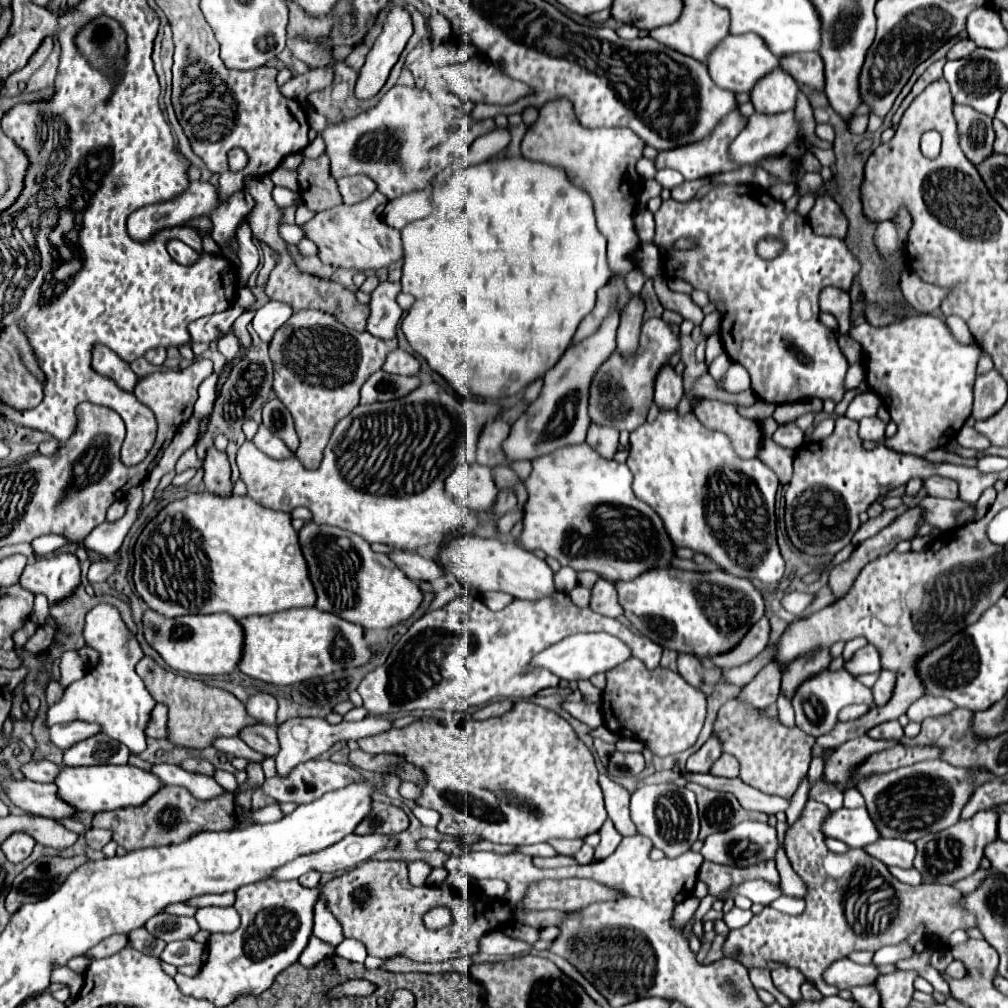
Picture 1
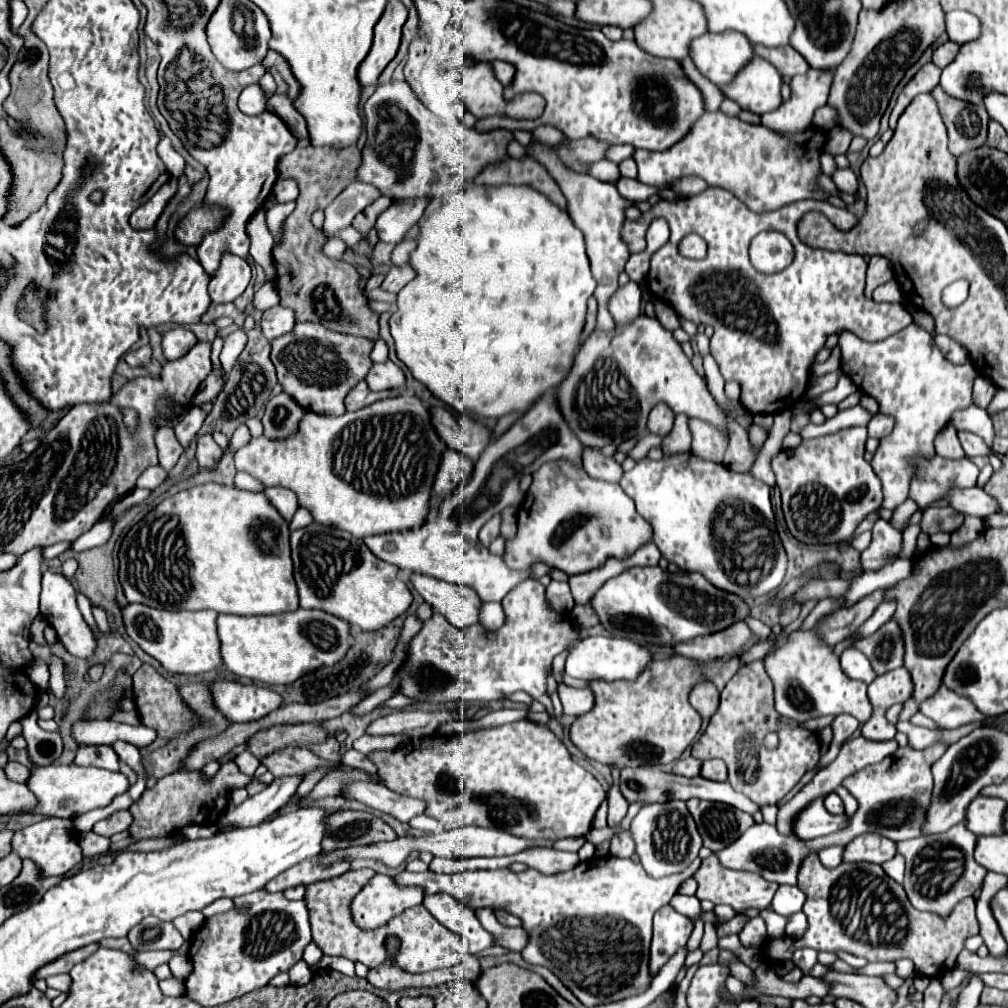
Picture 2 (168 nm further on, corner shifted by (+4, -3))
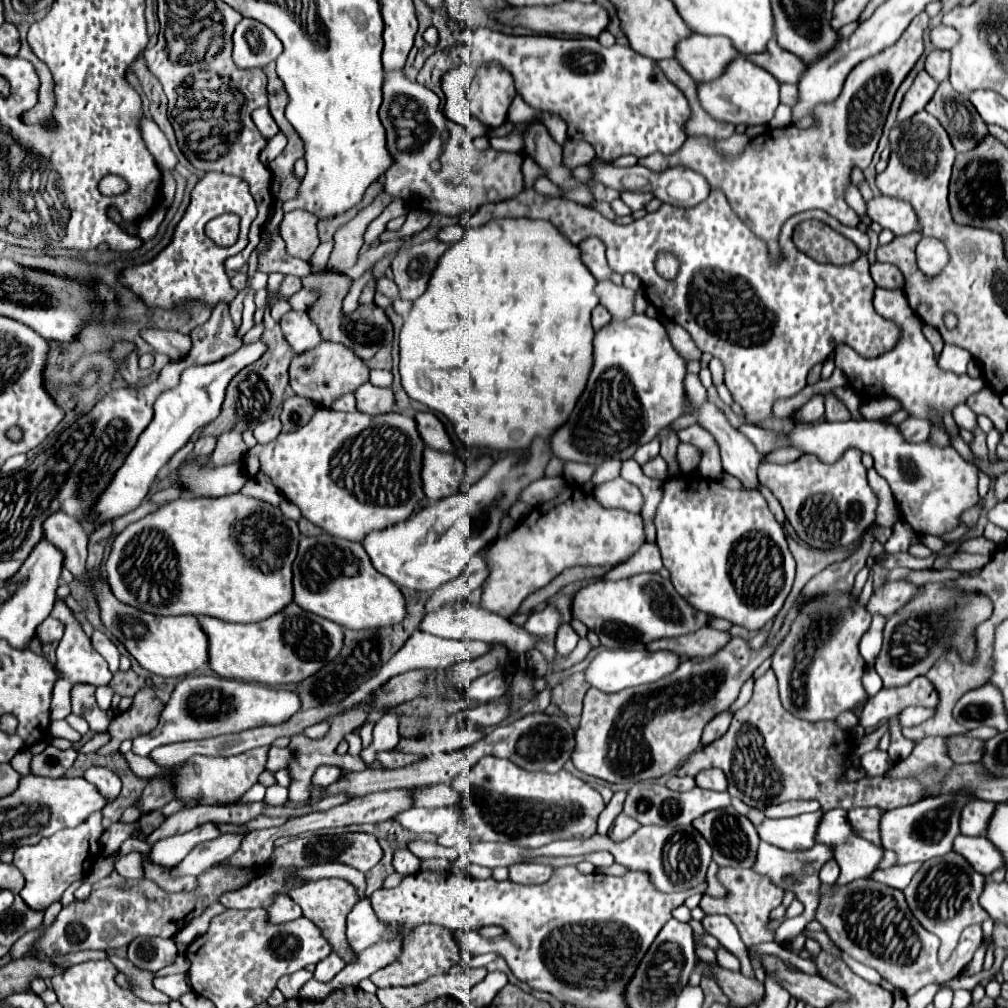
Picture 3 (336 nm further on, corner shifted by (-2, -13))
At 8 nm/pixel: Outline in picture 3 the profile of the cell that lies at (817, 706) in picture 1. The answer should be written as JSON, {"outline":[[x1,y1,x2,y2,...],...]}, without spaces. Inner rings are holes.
{"outline":[[850,593,844,597,820,597,820,601,812,601,800,611,800,617,792,623,790,633,782,641,782,645,772,655,772,669,778,679,780,701,786,711,804,721,830,721,836,719,844,711,858,711,860,705,868,699,868,693,862,685,862,673,866,661,858,653,860,637,870,627,872,617,868,617,864,607,858,607,858,599,852,599]]}

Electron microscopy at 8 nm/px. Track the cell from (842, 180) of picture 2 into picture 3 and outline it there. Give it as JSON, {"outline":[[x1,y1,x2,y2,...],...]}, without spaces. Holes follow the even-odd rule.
{"outline":[[874,197,866,203,866,213,872,221,894,231,894,235,904,235,918,229,916,213,906,201,894,201,892,197]]}

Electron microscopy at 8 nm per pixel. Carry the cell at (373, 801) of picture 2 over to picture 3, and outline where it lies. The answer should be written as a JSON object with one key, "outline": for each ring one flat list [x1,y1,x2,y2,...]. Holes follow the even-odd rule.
{"outline":[[410,807,400,811,394,821,398,821,404,829,414,833,442,833,446,825,458,821,458,813,450,807,442,809,426,809,426,807]]}

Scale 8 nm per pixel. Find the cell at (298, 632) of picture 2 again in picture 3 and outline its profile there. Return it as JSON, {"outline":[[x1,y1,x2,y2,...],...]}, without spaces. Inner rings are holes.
{"outline":[[296,603,282,609,268,621,260,623,226,623,214,617,198,617,210,641,210,667,224,679,260,683,260,685,290,685,316,675,324,665,332,663,342,649,344,629,314,613,300,609]]}

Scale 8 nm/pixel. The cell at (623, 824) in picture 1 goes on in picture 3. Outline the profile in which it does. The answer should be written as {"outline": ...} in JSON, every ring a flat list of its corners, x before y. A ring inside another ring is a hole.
{"outline":[[620,813,620,815,614,819,612,827,608,829,608,837,614,839,614,841,624,841,624,839,628,839,638,827,640,827,640,823,638,823,636,819,628,817,626,813]]}

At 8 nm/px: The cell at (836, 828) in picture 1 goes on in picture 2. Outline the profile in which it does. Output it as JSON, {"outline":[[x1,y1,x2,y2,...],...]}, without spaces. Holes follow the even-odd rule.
{"outline":[[814,799,798,819,794,819,794,835,798,839,814,839,820,835,834,833,848,825,846,815,832,815,826,811,822,799]]}

